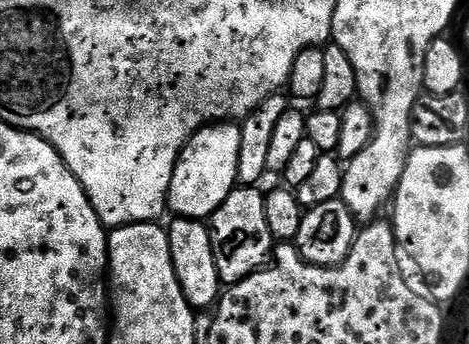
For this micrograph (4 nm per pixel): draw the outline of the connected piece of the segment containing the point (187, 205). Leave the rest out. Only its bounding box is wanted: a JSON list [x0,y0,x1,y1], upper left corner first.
[167,120,241,220]

